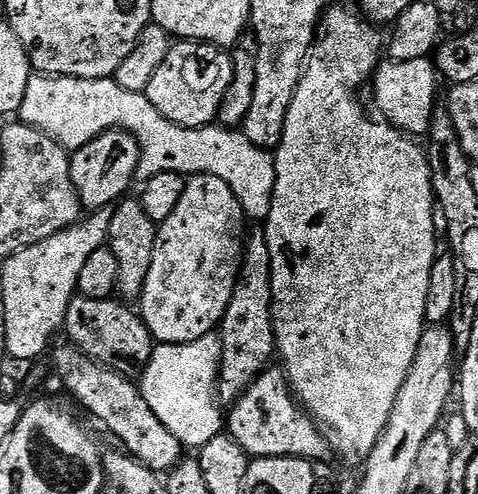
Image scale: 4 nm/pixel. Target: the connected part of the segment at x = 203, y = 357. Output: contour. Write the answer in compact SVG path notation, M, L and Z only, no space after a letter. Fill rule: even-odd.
M217 333L200 336L200 340L192 340L188 344L163 342L155 345L146 369L140 375L140 389L144 400L148 400L148 408L152 408L152 412L156 412L160 424L164 424L164 428L168 428L168 432L172 432L172 436L176 436L176 440L180 440L183 447L200 448L204 444L208 444L208 440L212 440L217 434L223 433L224 414L223 411L222 414L218 411L219 403L216 401L221 351L222 345Z

